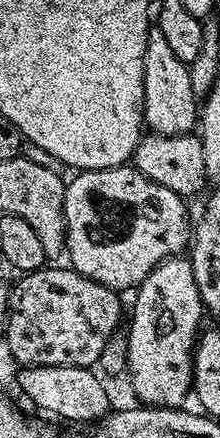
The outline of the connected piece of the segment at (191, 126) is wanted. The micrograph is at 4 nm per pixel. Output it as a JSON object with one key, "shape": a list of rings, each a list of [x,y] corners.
{"shape":[[[157,25],[151,26],[148,33],[148,45],[144,49],[144,113],[145,126],[155,135],[188,135],[199,126],[200,101],[196,93],[192,93],[192,81],[188,78],[190,68],[176,53],[172,53],[164,33],[160,33]]]}

